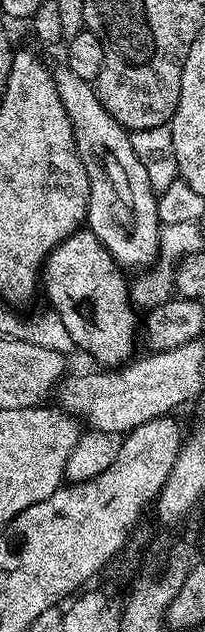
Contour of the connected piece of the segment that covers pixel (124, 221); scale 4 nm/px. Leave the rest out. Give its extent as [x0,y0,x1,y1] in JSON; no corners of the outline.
[54,67,159,270]

